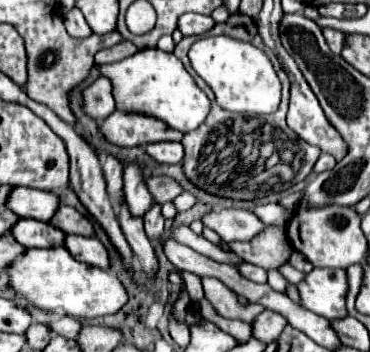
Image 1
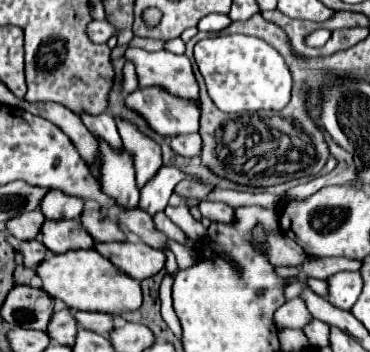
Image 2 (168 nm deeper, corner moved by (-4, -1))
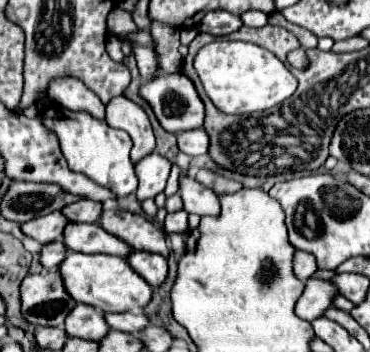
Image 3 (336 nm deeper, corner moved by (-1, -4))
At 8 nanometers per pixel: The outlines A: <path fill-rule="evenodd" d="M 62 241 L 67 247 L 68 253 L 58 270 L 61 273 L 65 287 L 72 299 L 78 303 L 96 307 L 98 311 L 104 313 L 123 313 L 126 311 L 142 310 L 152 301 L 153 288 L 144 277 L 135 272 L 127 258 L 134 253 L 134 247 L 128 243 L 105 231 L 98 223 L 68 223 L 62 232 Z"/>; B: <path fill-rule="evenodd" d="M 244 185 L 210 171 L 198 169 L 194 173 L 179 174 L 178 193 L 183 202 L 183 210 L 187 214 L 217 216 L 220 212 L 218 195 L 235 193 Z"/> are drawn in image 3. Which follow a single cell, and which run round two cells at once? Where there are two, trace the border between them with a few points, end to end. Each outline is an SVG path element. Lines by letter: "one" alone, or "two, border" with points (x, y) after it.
A: two, border (68, 250), (85, 253), (101, 252), (126, 258)
B: two, border (193, 173), (192, 175), (196, 180), (210, 188), (217, 195)

